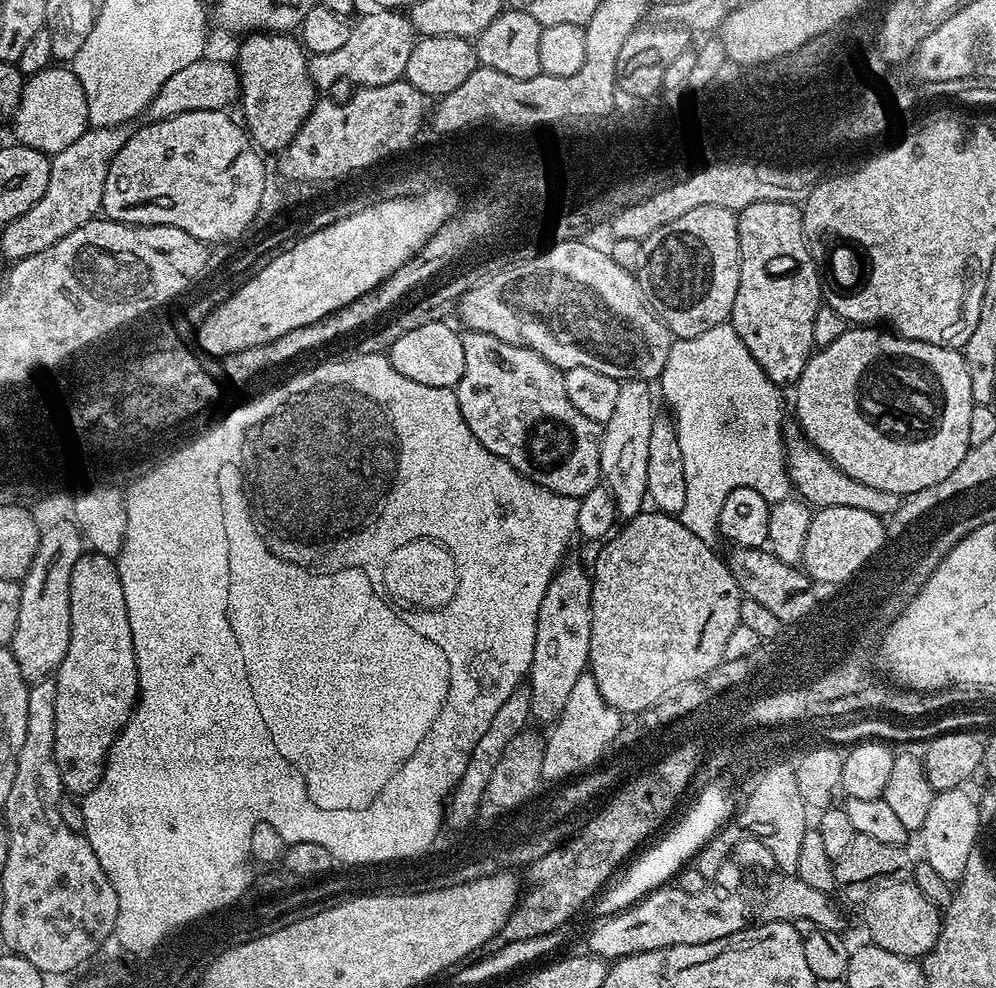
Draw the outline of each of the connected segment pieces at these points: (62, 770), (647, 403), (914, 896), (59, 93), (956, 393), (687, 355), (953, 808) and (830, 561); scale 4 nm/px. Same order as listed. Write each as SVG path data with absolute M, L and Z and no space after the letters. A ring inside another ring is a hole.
M88 550L81 554L78 562L74 562L74 570L70 574L70 646L66 650L66 658L62 658L54 673L54 679L58 690L54 710L54 758L60 786L65 793L83 798L98 786L112 743L127 726L140 694L130 618L113 557Z
M626 380L618 390L618 402L614 414L603 425L600 438L600 475L603 487L614 498L616 511L621 517L637 516L646 504L648 483L646 466L650 463L650 430L652 413L652 392L647 380Z
M896 880L893 884L883 884L881 888L876 888L864 901L862 911L864 911L864 924L872 935L869 936L871 943L899 956L923 958L935 946L942 927L942 916L936 905L928 901L926 894L922 894L922 890L918 890L918 886L912 880Z
M49 66L25 79L18 110L10 121L19 143L45 154L55 154L66 150L70 142L78 142L89 127L86 94L71 67Z
M848 326L834 342L826 347L813 351L808 365L802 370L799 380L794 385L796 391L796 416L800 419L799 431L815 448L822 450L850 478L862 482L866 486L874 486L878 490L890 490L899 496L911 492L926 490L926 486L934 486L934 482L942 482L942 478L950 478L954 474L954 466L966 458L970 447L970 414L972 413L972 391L970 390L970 370L964 360L964 353L958 348L947 348L930 342L905 340L899 335L891 334L876 326Z
M725 322L690 338L673 339L670 358L666 358L658 387L672 411L670 416L676 426L678 450L682 450L682 466L686 470L686 506L682 506L678 519L690 534L711 541L712 535L715 537L718 532L716 523L726 494L730 494L730 490L753 487L752 464L769 464L776 468L785 463L782 436L780 440L781 385L774 383L766 370L754 362L754 354L746 350L746 344L738 338L732 323Z
M958 787L936 793L934 802L930 802L930 811L926 813L926 822L918 833L919 839L924 839L923 859L928 860L930 866L934 866L934 870L949 882L958 882L964 876L966 858L970 858L970 850L974 850L974 842L980 829L980 805L975 799L971 800L964 791L963 787Z
M854 506L821 508L813 515L806 534L808 568L821 580L840 580L880 546L880 535L876 516L866 510L858 510Z

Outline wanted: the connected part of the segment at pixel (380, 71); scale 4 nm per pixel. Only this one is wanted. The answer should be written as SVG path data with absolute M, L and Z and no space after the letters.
M376 8L361 18L357 24L353 23L348 30L348 37L338 50L330 50L330 54L315 54L309 59L308 69L317 89L332 88L335 84L352 84L356 88L373 88L386 86L390 82L401 79L406 70L406 62L410 62L410 50L414 50L418 33L412 28L407 15L403 11L390 8Z

